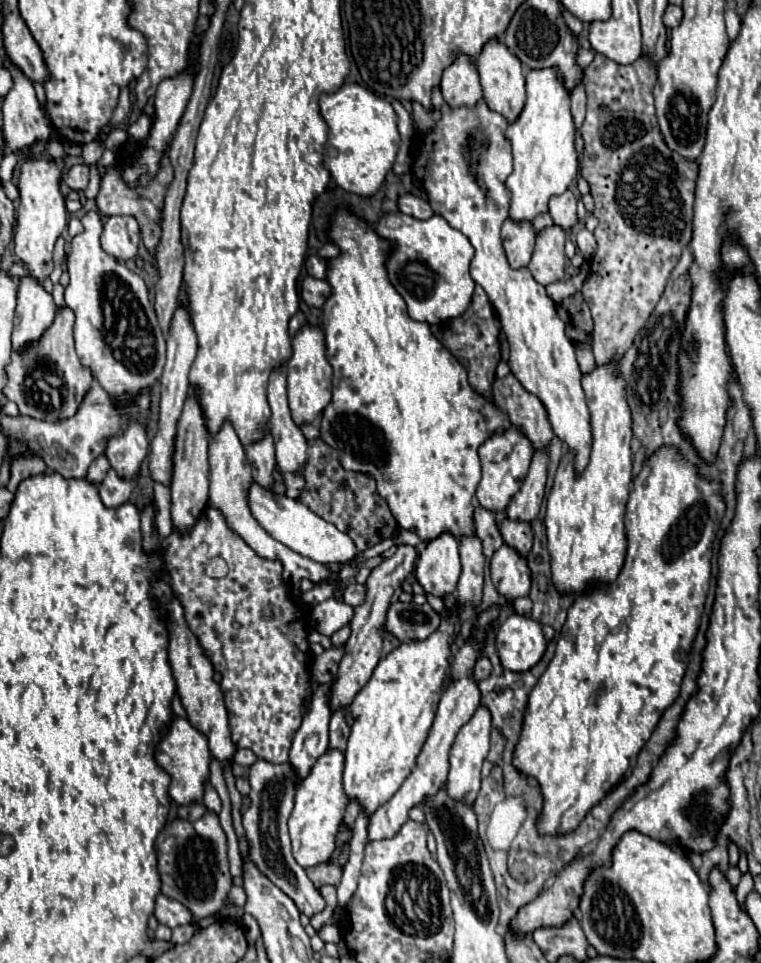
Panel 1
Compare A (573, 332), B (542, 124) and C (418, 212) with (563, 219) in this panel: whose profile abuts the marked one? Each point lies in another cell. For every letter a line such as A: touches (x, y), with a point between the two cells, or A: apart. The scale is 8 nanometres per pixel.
A: apart
B: touches (556, 195)
C: apart

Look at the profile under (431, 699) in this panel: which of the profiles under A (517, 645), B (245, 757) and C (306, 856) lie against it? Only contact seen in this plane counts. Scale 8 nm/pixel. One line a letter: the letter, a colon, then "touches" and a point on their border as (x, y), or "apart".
A: apart
B: apart
C: touches (342, 778)

